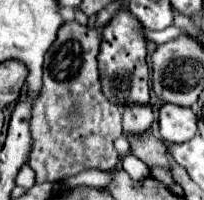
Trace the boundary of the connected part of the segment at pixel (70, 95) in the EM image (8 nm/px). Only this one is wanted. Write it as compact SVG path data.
M67 21L45 55L43 87L33 105L31 119L31 135L35 137L35 143L29 167L37 173L37 183L59 181L89 167L115 171L119 165L119 153L113 143L123 133L121 111L109 103L101 91L97 73L99 45L99 29Z

